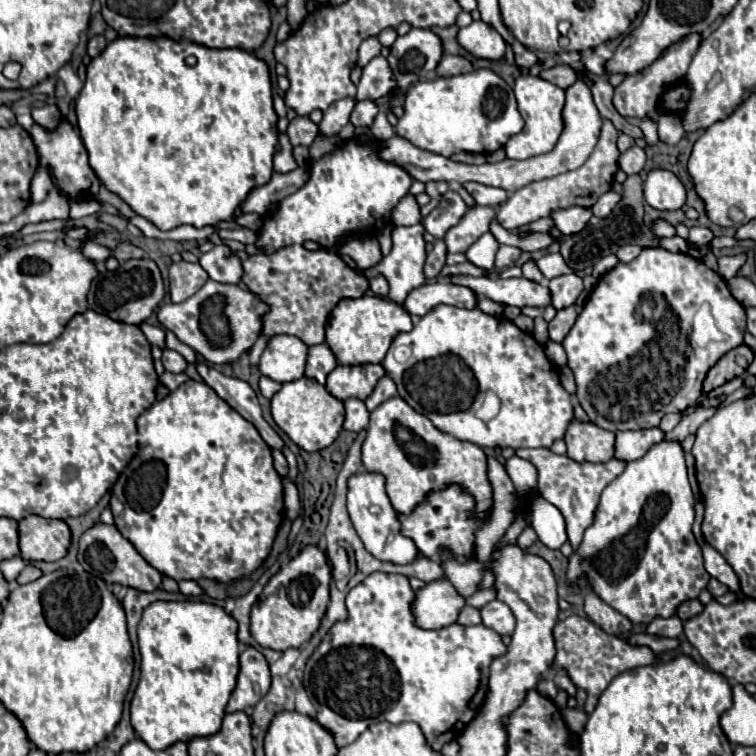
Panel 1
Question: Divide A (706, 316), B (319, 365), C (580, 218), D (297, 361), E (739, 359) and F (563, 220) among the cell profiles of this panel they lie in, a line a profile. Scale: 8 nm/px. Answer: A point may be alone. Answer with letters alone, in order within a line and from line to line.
A
B
C F
D
E

